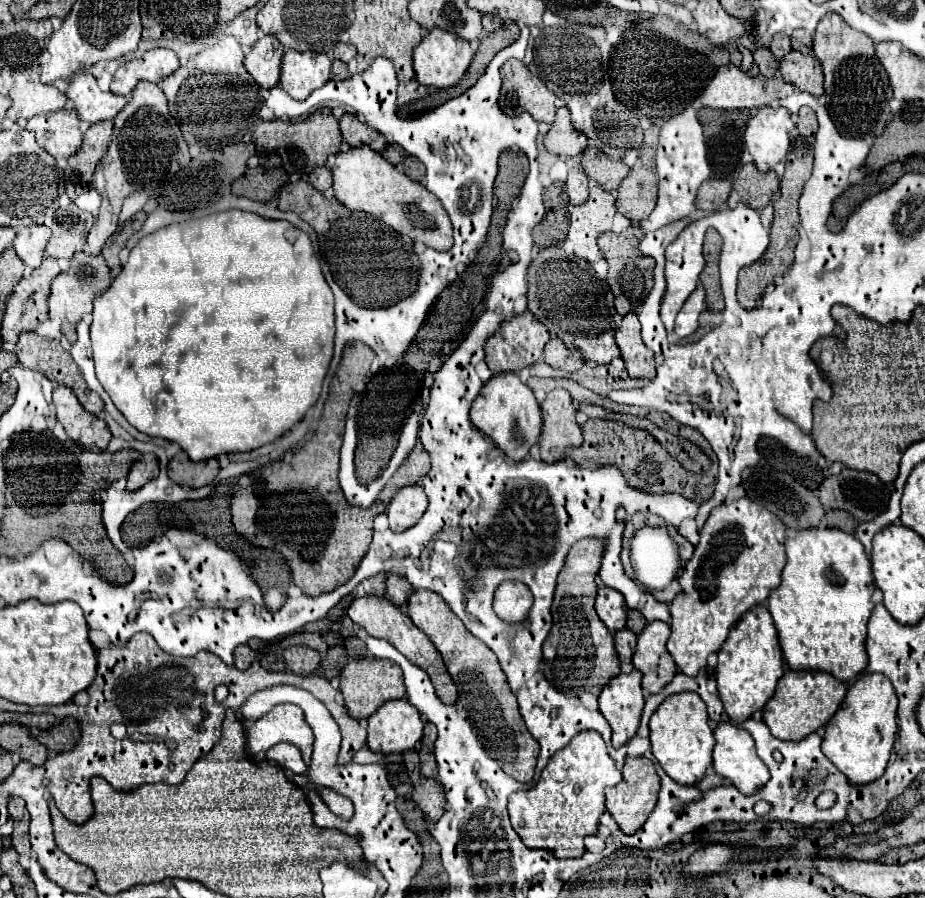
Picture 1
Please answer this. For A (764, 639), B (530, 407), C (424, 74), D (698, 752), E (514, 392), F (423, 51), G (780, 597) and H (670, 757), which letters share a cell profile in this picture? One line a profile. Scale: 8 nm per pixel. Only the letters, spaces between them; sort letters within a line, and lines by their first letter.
A
B E
C F
D H
G

